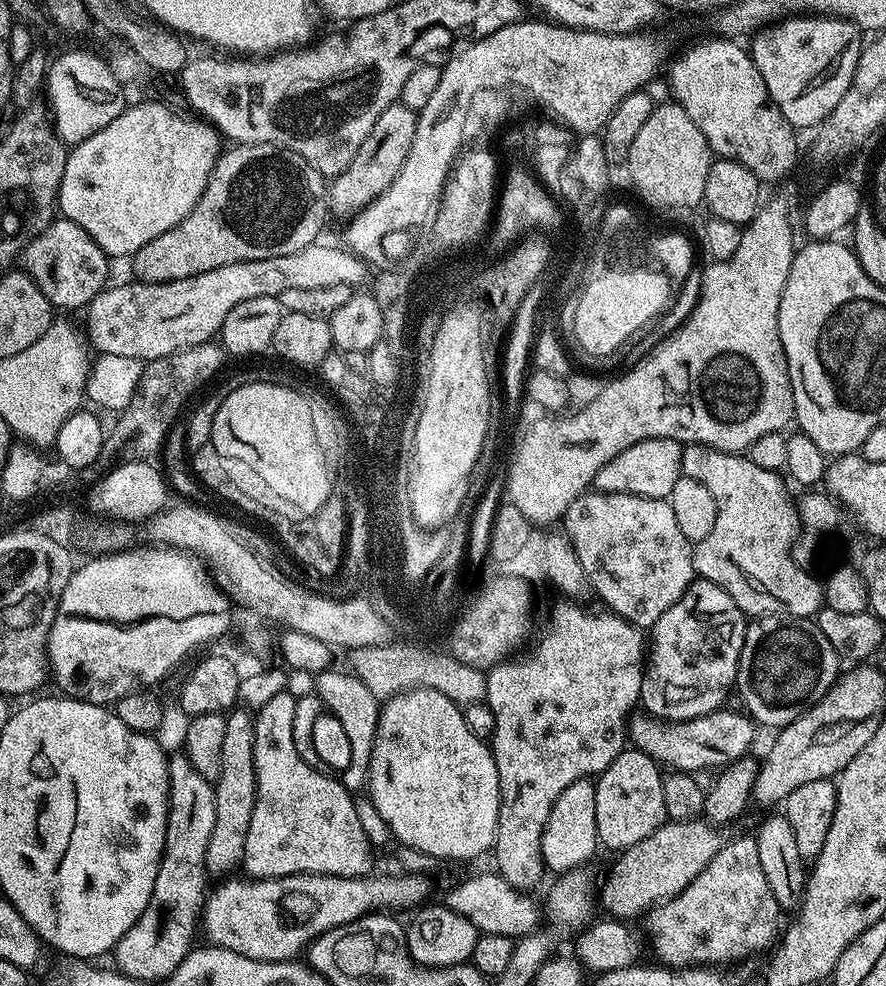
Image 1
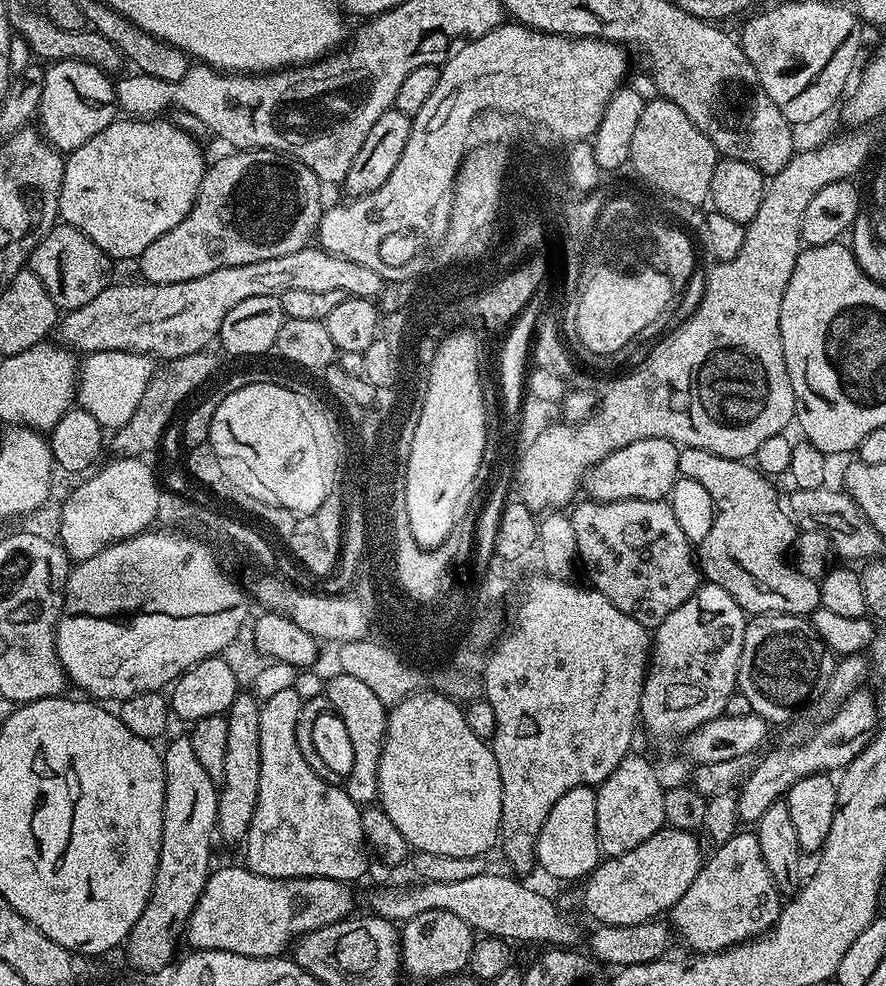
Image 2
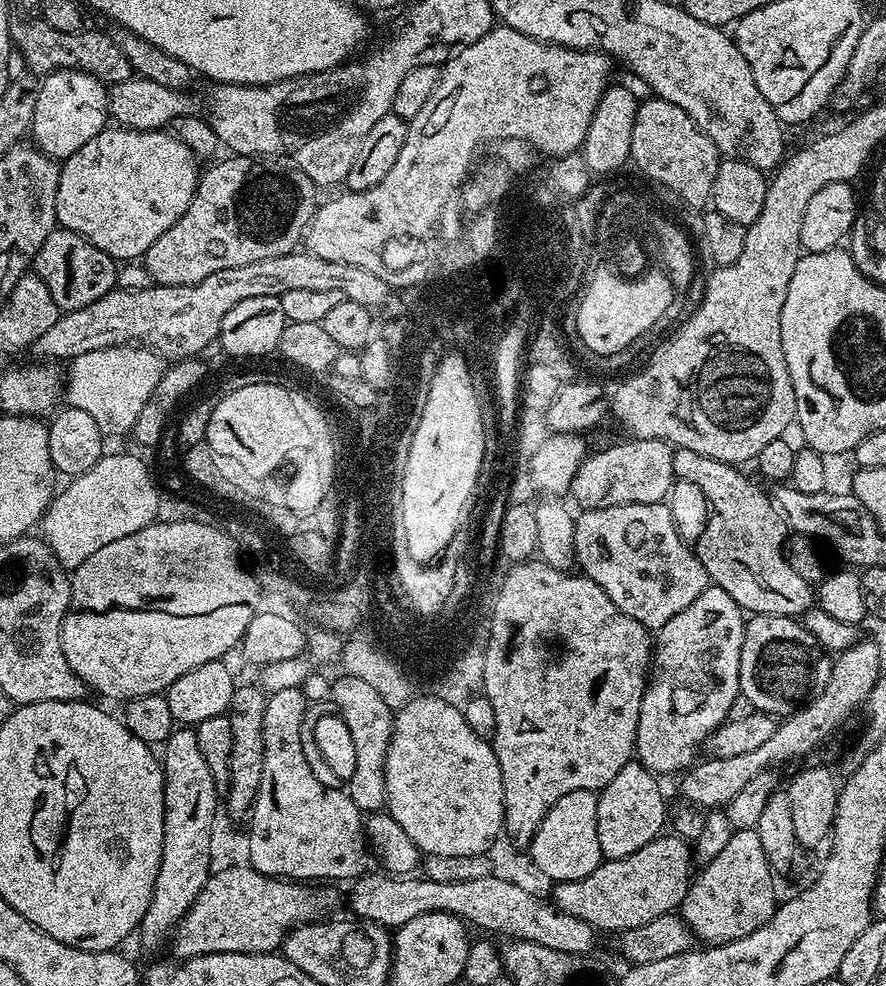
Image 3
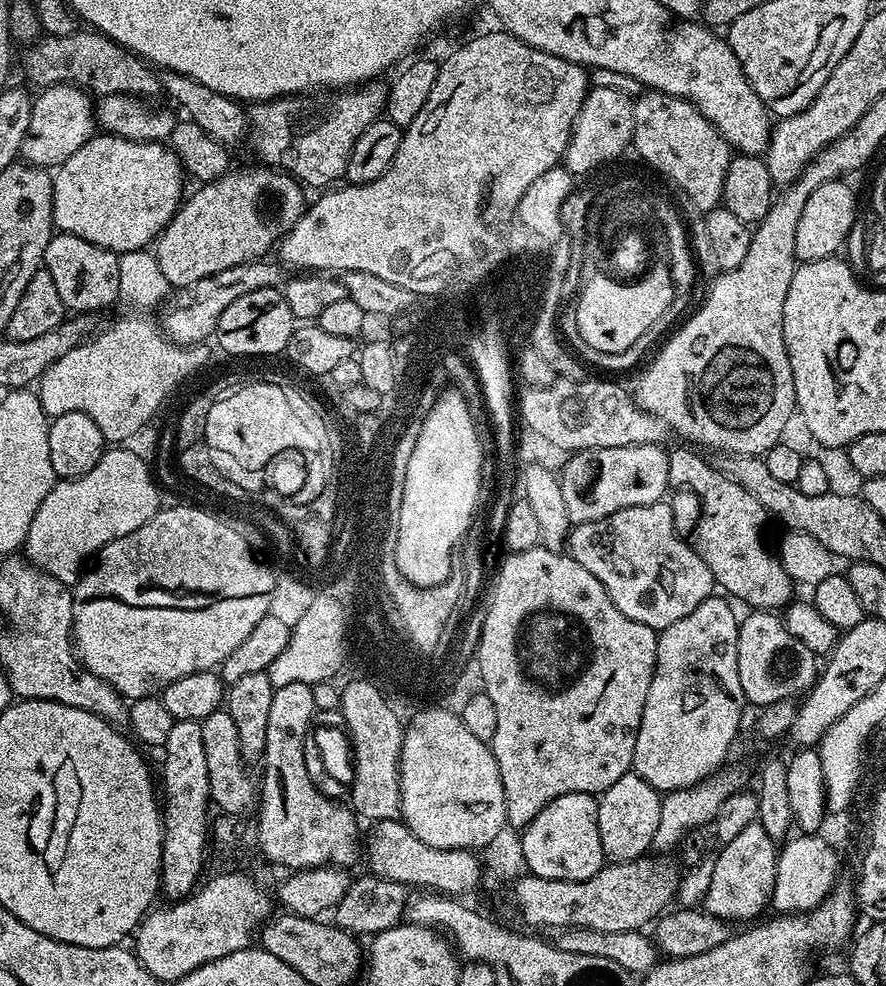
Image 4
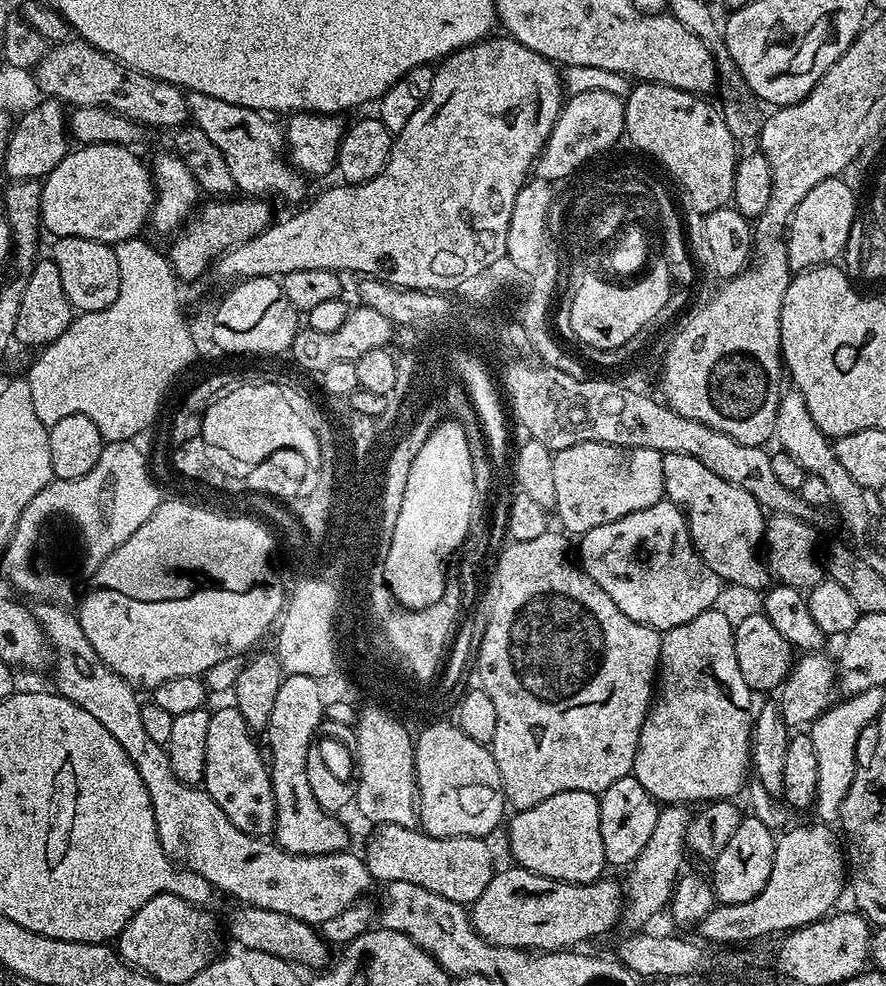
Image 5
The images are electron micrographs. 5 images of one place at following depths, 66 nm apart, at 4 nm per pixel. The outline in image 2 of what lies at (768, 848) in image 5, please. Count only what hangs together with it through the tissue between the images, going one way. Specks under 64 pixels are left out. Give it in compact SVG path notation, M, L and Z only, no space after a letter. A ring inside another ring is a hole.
M737 831L716 850L713 856L711 853L705 859L694 882L690 882L690 890L686 890L686 894L682 894L682 898L670 909L670 917L672 916L672 924L676 927L677 934L696 954L722 952L763 937L775 925L782 907L781 894L776 888L776 883L770 878L770 870L766 870L766 862L762 862L762 850L758 846L755 831Z

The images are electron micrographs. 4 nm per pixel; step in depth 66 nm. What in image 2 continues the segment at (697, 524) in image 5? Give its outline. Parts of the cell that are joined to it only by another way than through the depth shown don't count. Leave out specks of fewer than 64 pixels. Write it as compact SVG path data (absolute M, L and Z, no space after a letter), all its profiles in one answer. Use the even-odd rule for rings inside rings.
M681 447L678 466L681 477L694 479L710 494L715 508L710 532L698 544L698 568L703 579L707 583L722 586L722 590L726 590L726 594L730 594L745 613L811 617L820 607L820 586L817 581L806 578L806 574L802 574L789 561L788 564L784 561L784 555L787 552L789 555L796 543L798 528L786 511L782 496L780 500L776 493L776 488L772 485L775 483L751 463L722 458L705 448Z

